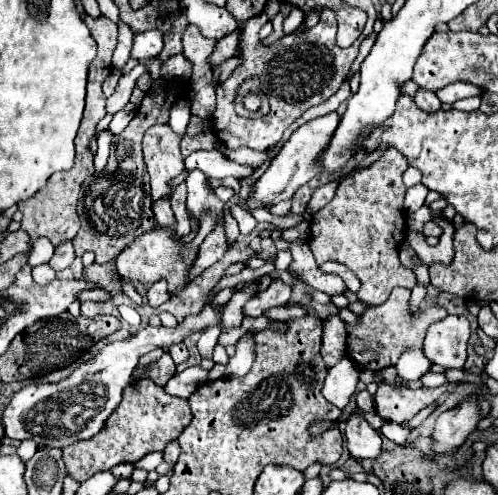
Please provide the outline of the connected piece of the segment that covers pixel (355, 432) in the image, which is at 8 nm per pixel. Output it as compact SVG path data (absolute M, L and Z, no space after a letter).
M356 407L346 424L346 446L352 458L376 458L380 454L380 436L366 422L361 409Z

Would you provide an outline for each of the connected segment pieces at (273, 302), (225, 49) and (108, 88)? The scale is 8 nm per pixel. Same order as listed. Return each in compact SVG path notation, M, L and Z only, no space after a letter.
M274 280L270 284L270 288L266 288L264 292L256 294L246 306L244 306L244 314L246 316L262 316L268 308L274 308L274 306L282 306L290 300L290 292L292 288L282 282L282 280Z
M238 30L232 32L232 34L228 34L226 38L220 38L218 40L218 44L214 46L214 52L210 56L210 66L212 68L222 66L226 60L230 60L234 56L234 50L238 48L238 38L236 36L240 36Z
M112 69L108 77L103 83L102 90L106 98L111 96L115 90L118 80L121 76L121 72L116 69Z

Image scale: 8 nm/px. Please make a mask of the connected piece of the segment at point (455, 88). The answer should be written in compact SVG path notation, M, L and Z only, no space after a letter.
M454 82L454 84L448 84L448 86L440 88L440 90L436 90L434 94L440 98L440 102L452 104L452 102L456 102L456 100L460 100L460 98L478 96L480 90L478 90L476 86L472 86L472 84L466 84L466 82Z

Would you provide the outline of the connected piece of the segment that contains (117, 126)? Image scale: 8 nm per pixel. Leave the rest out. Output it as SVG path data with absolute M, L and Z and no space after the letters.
M128 103L128 105L124 109L113 115L113 119L107 127L107 130L114 135L120 134L120 132L122 132L126 128L126 126L128 126L132 118L134 118L137 109L138 106L132 103Z

